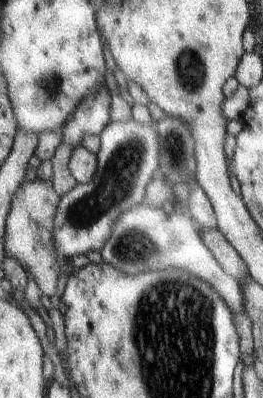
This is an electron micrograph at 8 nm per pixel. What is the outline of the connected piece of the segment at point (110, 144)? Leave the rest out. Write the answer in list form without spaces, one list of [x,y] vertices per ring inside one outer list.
[[[153,116],[153,120],[148,125],[141,125],[137,121],[114,122],[105,127],[105,131],[100,136],[100,150],[98,152],[99,169],[95,178],[89,184],[79,184],[68,195],[61,197],[62,202],[55,215],[54,222],[54,245],[56,255],[61,255],[70,260],[76,255],[87,255],[91,251],[102,254],[103,247],[111,238],[111,233],[115,230],[115,221],[119,215],[125,211],[138,207],[145,202],[147,187],[151,181],[160,174],[159,153],[161,153],[161,143],[159,143],[158,116]]]

